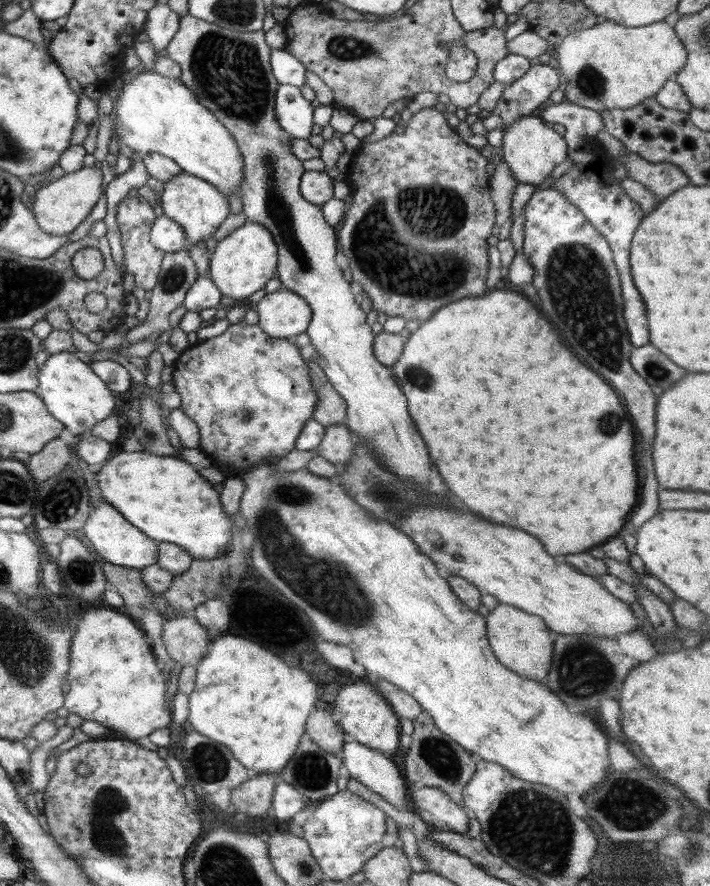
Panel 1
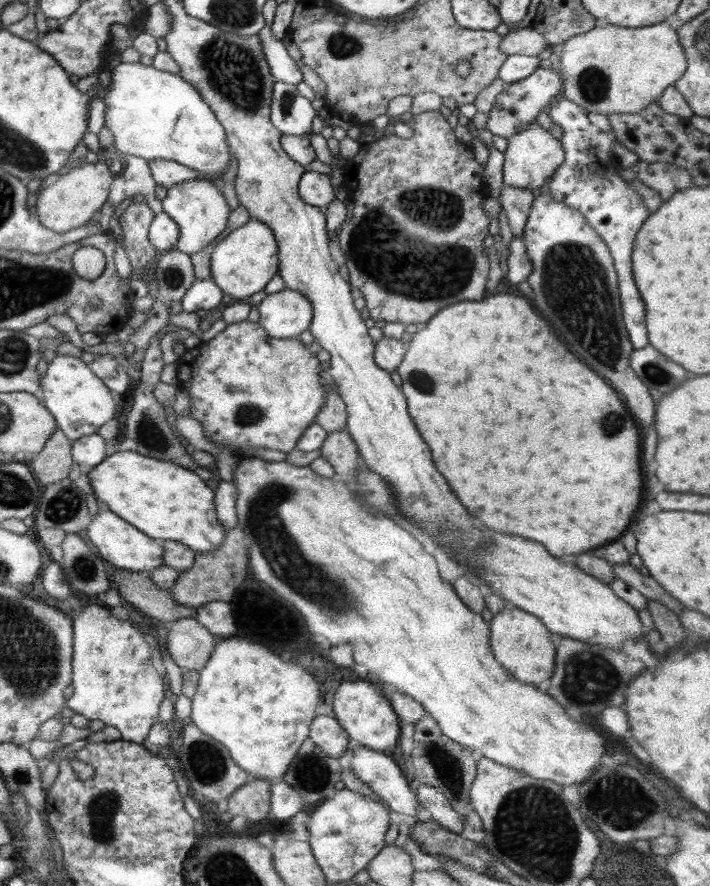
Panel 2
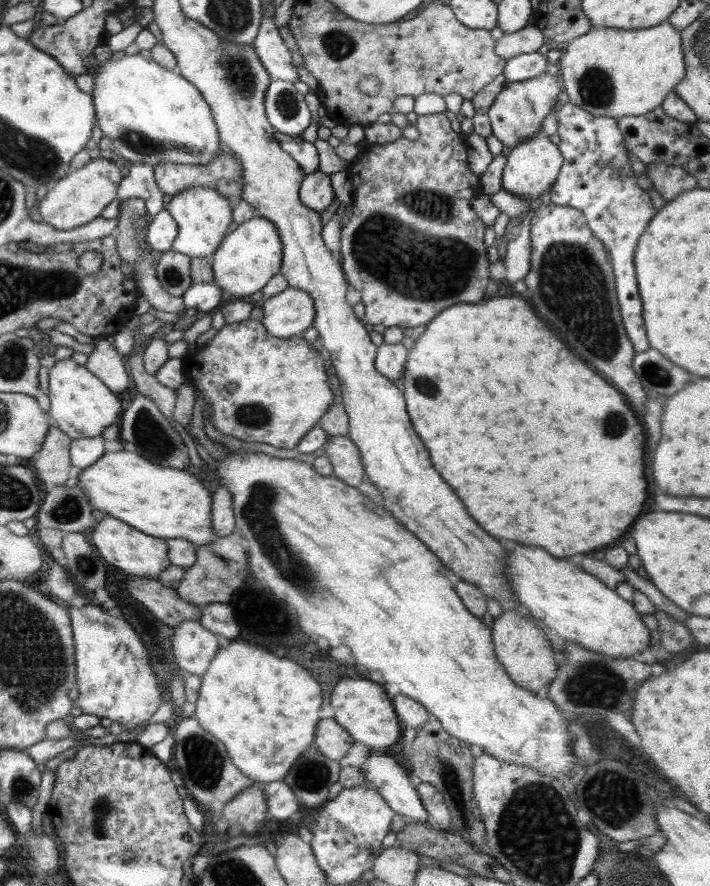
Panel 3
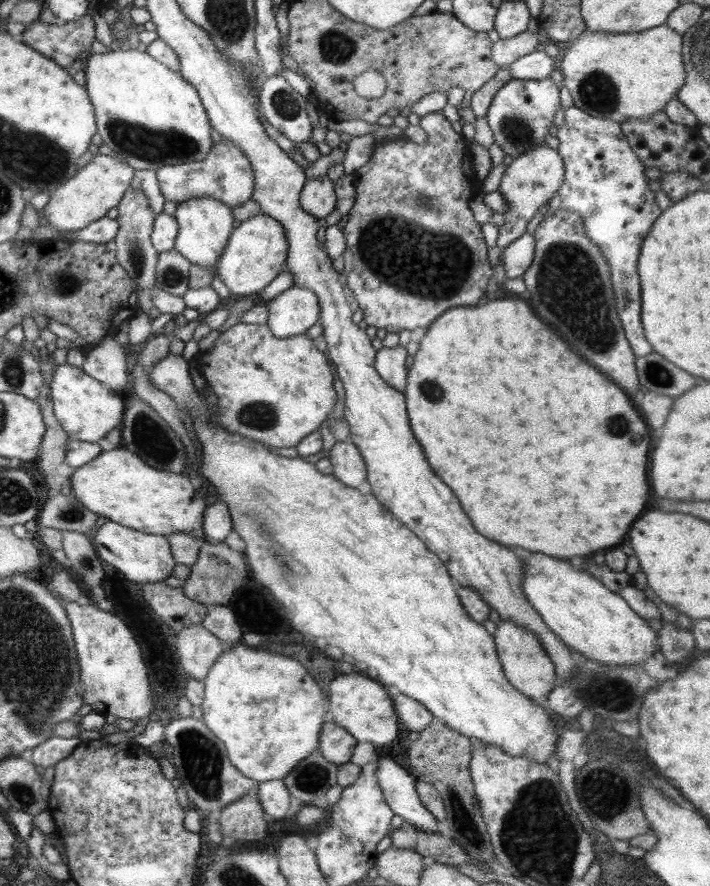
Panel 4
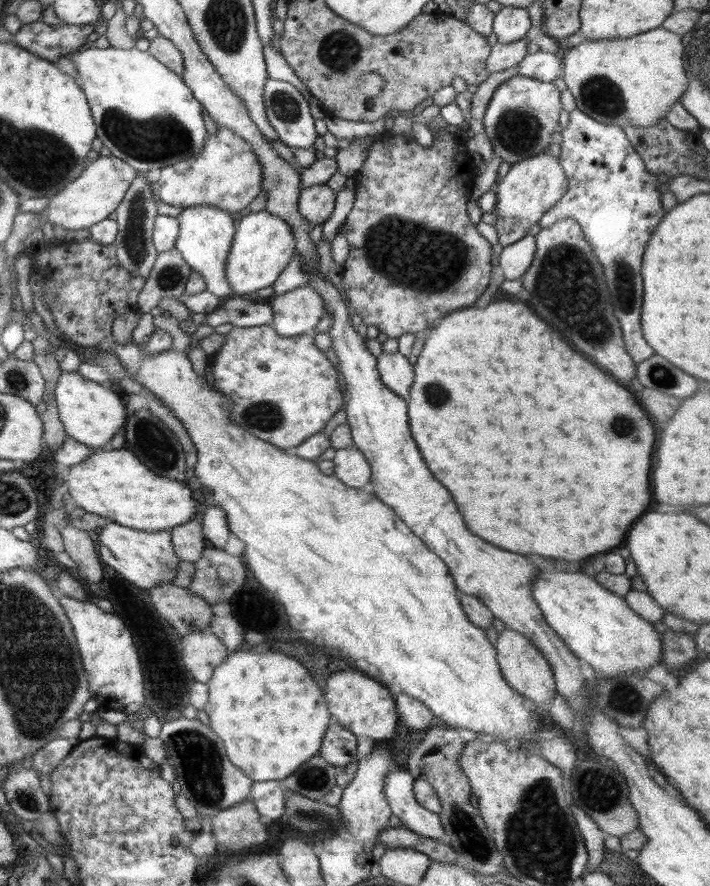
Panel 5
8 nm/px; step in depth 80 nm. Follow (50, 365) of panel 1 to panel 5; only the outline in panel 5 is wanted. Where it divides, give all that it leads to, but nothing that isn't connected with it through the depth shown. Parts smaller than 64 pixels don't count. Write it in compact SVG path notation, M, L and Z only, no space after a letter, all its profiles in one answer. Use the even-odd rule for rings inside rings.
M62 371L54 396L67 436L94 449L100 449L104 444L108 444L127 421L125 403L120 395L111 387L84 378L78 371L72 373Z

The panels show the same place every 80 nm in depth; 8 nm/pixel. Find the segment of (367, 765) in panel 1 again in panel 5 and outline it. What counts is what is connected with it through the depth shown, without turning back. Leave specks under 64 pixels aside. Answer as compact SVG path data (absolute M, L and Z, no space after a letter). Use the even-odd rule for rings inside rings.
M398 765L385 778L386 800L394 816L400 818L401 826L425 836L445 840L447 838L439 814L420 805L414 797L413 782L415 778Z

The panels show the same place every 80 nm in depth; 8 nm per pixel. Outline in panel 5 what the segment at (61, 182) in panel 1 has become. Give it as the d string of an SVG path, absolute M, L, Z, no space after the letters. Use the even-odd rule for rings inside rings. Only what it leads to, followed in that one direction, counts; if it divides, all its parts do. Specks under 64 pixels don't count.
M100 155L90 161L82 175L68 183L60 192L50 198L46 207L46 219L53 225L60 225L73 233L76 230L90 228L93 224L108 218L124 198L128 187L138 176L138 172L118 157Z

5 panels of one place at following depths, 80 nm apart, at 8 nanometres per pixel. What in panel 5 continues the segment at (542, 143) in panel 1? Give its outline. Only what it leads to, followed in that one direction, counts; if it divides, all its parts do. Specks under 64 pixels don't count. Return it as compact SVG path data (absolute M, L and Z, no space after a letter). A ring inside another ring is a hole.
M549 151L512 164L508 174L499 181L496 191L495 214L497 218L494 226L499 243L505 247L524 238L530 233L530 228L542 218L542 215L564 196L568 187L568 180L559 163L559 158L552 156Z

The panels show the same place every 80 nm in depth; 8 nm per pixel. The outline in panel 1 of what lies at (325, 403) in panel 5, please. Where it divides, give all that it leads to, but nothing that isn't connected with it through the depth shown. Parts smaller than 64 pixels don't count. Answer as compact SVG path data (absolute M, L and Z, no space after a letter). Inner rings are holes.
M244 321L238 322L237 324L229 324L220 336L196 342L194 345L186 348L183 352L179 353L179 357L174 361L172 367L174 369L172 383L175 391L181 396L180 408L199 428L201 440L200 449L210 456L211 462L221 471L228 469L229 471L236 472L231 474L231 476L242 475L248 467L253 467L260 463L269 463L269 461L266 460L268 456L282 458L291 450L294 450L296 439L301 433L302 428L304 428L305 422L312 418L318 402L316 391L313 389L311 383L307 359L300 354L294 342L283 338L272 338L270 335L267 335L259 325L252 326L252 324L246 324Z

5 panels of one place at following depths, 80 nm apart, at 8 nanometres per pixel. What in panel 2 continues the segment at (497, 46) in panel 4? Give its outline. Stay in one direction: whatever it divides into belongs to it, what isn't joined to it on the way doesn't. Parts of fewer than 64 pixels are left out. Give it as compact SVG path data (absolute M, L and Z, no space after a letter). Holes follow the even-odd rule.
M531 26L519 29L514 33L508 33L500 44L500 51L507 56L522 54L538 57L546 48L548 48L546 39Z

